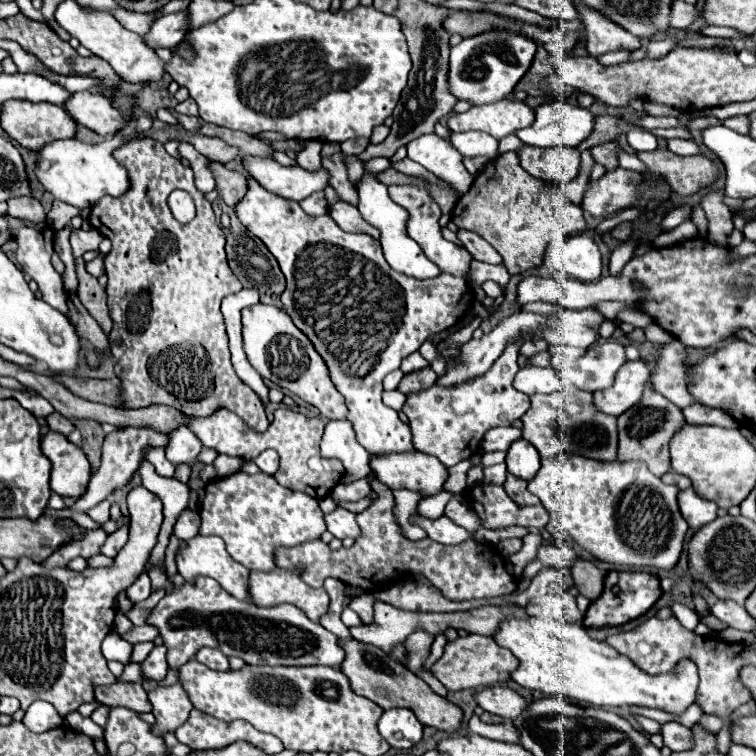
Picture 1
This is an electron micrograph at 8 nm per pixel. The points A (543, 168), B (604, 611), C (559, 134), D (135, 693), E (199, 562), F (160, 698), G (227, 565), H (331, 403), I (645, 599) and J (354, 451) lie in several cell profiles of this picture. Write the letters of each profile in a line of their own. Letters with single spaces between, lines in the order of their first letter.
A
B I
C
D
E G
F
H
J

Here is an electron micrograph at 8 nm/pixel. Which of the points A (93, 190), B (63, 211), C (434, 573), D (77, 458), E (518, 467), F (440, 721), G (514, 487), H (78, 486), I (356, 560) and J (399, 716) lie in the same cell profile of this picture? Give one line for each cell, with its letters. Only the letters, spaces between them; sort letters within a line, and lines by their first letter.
A
B
C I
D H
E
F
G
J

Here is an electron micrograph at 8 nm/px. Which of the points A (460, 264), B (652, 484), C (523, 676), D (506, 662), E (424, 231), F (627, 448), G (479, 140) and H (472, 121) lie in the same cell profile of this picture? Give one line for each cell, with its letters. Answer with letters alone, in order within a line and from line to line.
A E
B
C
D
F
G
H

